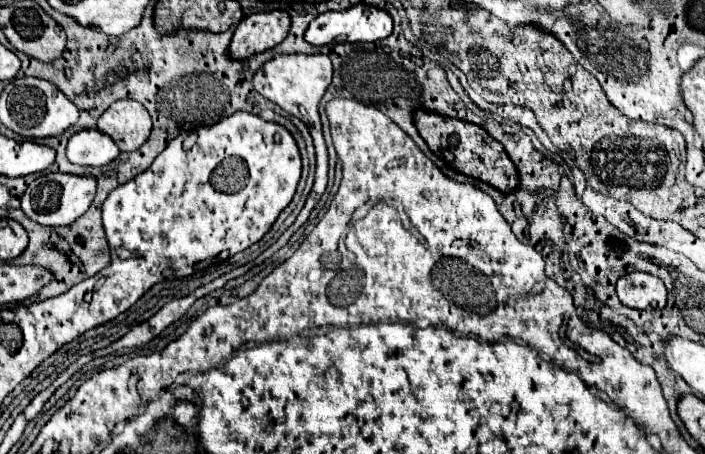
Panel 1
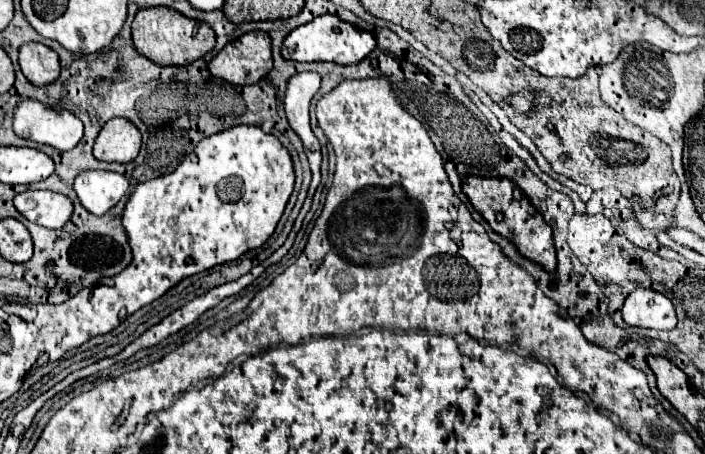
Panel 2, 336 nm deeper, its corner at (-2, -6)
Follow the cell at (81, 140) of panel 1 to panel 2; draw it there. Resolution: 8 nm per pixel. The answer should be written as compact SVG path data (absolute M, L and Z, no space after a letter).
M90 169L82 171L74 179L74 191L78 199L94 215L102 215L110 207L114 207L120 201L120 197L128 191L128 187L130 183L126 181L126 177L116 171Z

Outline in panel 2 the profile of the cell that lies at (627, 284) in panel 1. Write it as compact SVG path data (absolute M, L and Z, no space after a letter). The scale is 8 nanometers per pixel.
M636 287L624 301L622 317L632 327L648 329L674 329L676 311L672 301L652 289Z

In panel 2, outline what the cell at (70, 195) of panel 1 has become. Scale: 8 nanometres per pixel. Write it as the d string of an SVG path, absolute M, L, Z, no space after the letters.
M24 191L14 199L14 207L28 221L46 229L62 229L74 213L74 203L54 191Z

